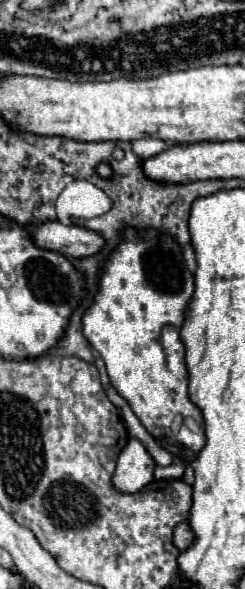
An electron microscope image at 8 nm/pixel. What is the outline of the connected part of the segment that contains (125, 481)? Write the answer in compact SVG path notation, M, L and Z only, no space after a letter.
M130 439L122 449L116 471L112 475L112 487L120 493L136 493L154 479L154 459L148 455L138 439Z

